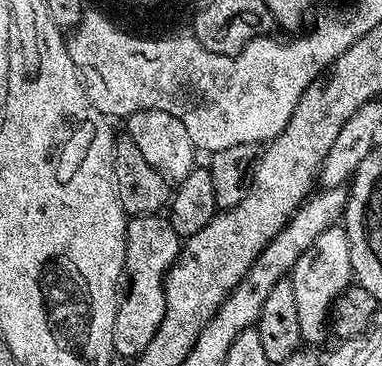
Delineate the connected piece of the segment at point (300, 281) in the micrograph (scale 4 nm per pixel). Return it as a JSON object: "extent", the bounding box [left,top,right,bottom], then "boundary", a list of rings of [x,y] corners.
{"extent":[289,225,353,345],"boundary":[[[342,225],[325,229],[325,233],[321,233],[317,237],[317,241],[313,241],[313,245],[309,245],[309,249],[305,249],[305,253],[301,253],[297,265],[293,265],[289,278],[293,285],[293,294],[297,297],[297,321],[301,324],[303,343],[315,345],[311,343],[319,343],[326,335],[329,335],[331,308],[335,306],[335,302],[340,293],[347,287],[352,286],[353,283],[351,273],[351,246],[349,245],[347,230],[345,230]]]}

